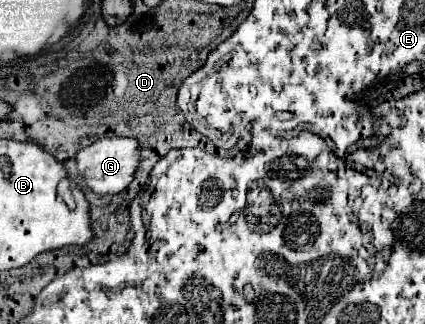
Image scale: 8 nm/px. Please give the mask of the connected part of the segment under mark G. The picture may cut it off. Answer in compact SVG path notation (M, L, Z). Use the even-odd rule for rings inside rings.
M99 138L91 146L85 146L77 152L79 172L83 172L87 186L99 196L123 192L135 178L139 162L141 162L141 150L135 138Z

